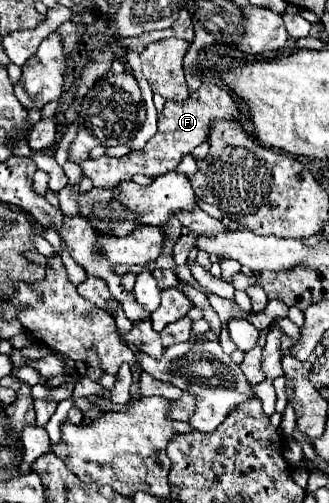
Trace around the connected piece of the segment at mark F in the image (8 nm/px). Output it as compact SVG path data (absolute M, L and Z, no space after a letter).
M203 82L201 88L193 90L185 102L177 102L177 100L167 100L165 108L161 112L159 118L159 128L157 134L147 142L147 146L139 152L131 152L123 158L107 158L101 156L97 160L85 160L81 162L83 174L89 176L93 180L93 184L99 188L115 188L119 182L123 180L131 180L135 174L143 174L143 176L161 176L167 174L171 170L177 170L177 166L181 164L183 156L189 156L193 152L193 148L197 148L199 144L207 142L209 138L209 126L217 120L227 120L227 122L239 122L241 112L239 112L239 104L231 98L231 94L213 84L213 82Z

